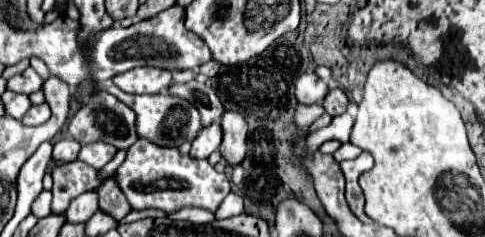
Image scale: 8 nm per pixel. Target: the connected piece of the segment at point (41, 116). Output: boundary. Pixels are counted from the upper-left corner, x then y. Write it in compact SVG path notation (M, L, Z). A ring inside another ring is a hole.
M39 104L39 106L31 106L27 110L27 114L21 118L21 122L25 126L41 126L51 118L51 110L47 104Z

